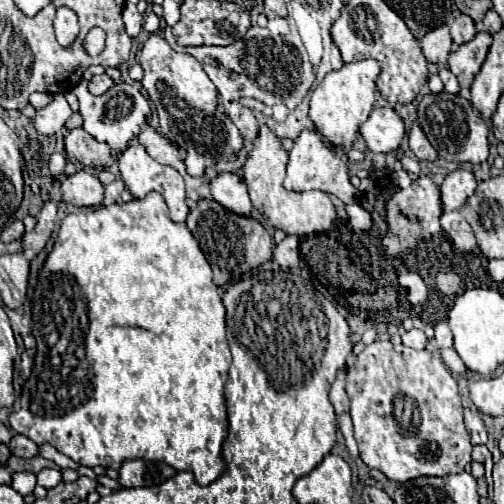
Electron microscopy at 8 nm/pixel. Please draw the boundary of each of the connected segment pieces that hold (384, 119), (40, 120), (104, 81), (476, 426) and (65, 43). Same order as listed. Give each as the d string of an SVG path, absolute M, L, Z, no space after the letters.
M377 106L359 132L371 152L391 152L399 148L405 136L405 126L393 108Z
M55 94L53 96L53 102L41 110L37 110L35 118L33 118L33 124L37 128L39 134L45 134L45 136L55 136L57 132L63 130L67 118L71 116L71 108L65 100L63 94Z
M105 73L101 75L95 75L91 80L89 80L89 92L93 96L101 96L109 90L109 86L114 84L113 80L108 77Z
M465 408L465 426L471 434L473 444L485 444L487 442L487 428L485 428L485 422L483 422L479 412Z
M65 6L57 8L57 16L55 16L55 36L57 36L57 42L65 50L71 50L77 34L79 34L79 20L77 20L75 12L65 8Z

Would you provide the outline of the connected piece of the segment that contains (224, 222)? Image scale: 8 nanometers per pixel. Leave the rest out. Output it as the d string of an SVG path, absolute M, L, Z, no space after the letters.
M201 200L195 208L191 208L187 216L187 228L193 232L195 240L199 242L201 250L205 252L205 258L209 260L213 268L213 282L217 286L227 284L231 280L239 280L243 274L251 272L259 264L271 260L273 250L273 238L269 232L259 224L259 220L251 216L235 214L227 208L223 208L215 200Z

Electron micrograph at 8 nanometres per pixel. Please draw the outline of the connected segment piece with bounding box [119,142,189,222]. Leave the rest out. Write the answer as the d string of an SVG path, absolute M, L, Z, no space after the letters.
M133 142L127 146L127 150L121 152L119 158L119 170L123 176L123 182L127 184L127 188L133 192L135 198L145 198L151 190L157 190L159 194L163 194L167 206L169 206L169 214L173 222L185 222L185 216L189 212L187 204L185 204L185 182L181 178L181 174L173 168L165 168L163 164L157 164L139 142Z

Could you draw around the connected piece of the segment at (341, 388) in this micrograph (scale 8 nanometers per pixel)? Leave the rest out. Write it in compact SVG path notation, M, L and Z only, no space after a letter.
M345 370L337 374L337 380L333 382L331 392L329 392L329 400L331 400L337 416L341 416L343 412L349 410L349 398L345 394Z

